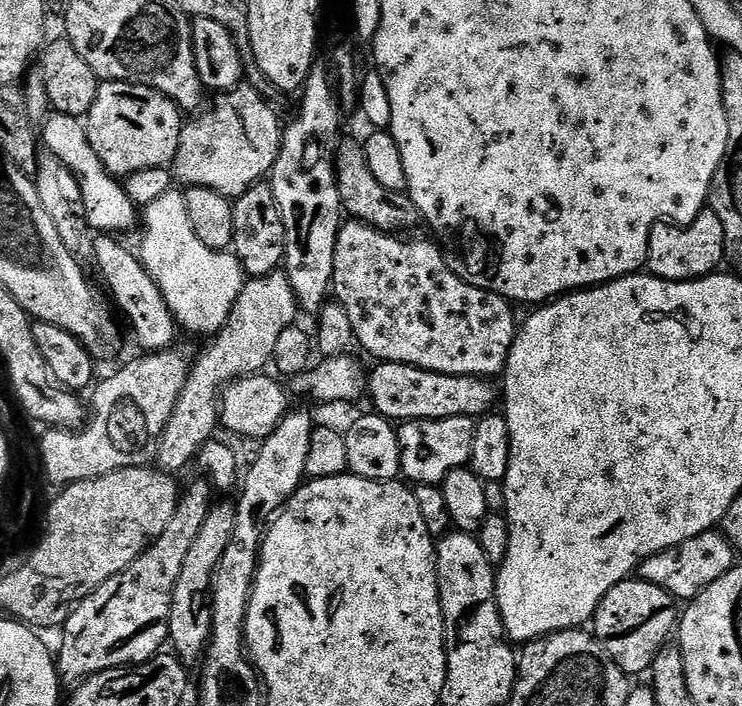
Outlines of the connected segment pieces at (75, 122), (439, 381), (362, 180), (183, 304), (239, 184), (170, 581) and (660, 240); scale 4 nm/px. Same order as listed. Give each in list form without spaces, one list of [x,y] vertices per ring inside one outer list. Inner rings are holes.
[[[52,112],[42,121],[42,144],[47,155],[58,158],[74,174],[78,186],[82,190],[82,202],[86,202],[86,218],[90,222],[93,233],[120,234],[127,228],[137,227],[138,206],[126,194],[123,183],[117,177],[111,176],[106,166],[94,154],[94,146],[88,141],[88,129],[85,121],[78,116]]]
[[[383,362],[375,365],[373,372],[366,376],[366,396],[372,399],[372,404],[377,413],[385,416],[393,422],[407,422],[410,420],[445,420],[446,418],[458,418],[470,416],[479,418],[487,416],[498,404],[498,388],[491,379],[479,376],[451,376],[450,374],[438,374],[430,370],[415,368],[409,364],[386,364]]]
[[[341,137],[334,153],[339,196],[343,211],[353,220],[372,225],[383,232],[400,234],[414,227],[421,221],[421,215],[413,202],[404,192],[394,192],[386,189],[371,174],[366,163],[363,143],[358,139]]]
[[[183,191],[167,192],[162,194],[162,198],[158,198],[157,201],[143,205],[142,228],[143,224],[144,241],[140,244],[140,250],[138,249],[139,260],[157,283],[158,290],[165,298],[177,325],[183,331],[185,328],[186,331],[193,332],[196,336],[215,337],[216,333],[221,332],[226,326],[230,318],[230,310],[246,283],[246,273],[240,265],[240,259],[231,251],[210,250],[210,246],[206,246],[198,238],[198,234],[194,234],[194,226],[190,226],[190,218],[186,214]]]
[[[241,86],[227,94],[215,97],[216,105],[212,109],[201,111],[199,115],[183,125],[180,129],[180,145],[172,159],[170,171],[177,185],[189,188],[209,188],[223,196],[235,198],[261,183],[271,173],[274,162],[280,153],[282,139],[282,120],[267,104],[265,93],[259,92],[254,86]]]
[[[201,478],[197,484],[192,484],[180,497],[176,505],[174,518],[170,518],[170,526],[162,530],[162,534],[149,544],[146,551],[126,570],[114,574],[91,596],[87,596],[82,603],[77,604],[70,614],[70,618],[62,625],[64,637],[60,640],[60,656],[58,652],[58,671],[65,681],[83,682],[90,676],[97,676],[100,672],[109,672],[111,668],[126,668],[138,664],[146,664],[158,655],[160,648],[169,643],[168,619],[172,605],[172,591],[178,582],[178,574],[182,574],[182,562],[186,562],[186,553],[194,538],[202,531],[202,522],[206,522],[206,514],[214,503],[214,489],[207,479]]]
[[[705,210],[694,218],[687,226],[676,226],[672,232],[660,233],[653,231],[648,237],[648,259],[646,268],[651,275],[669,280],[682,282],[683,280],[697,280],[703,276],[713,275],[716,263],[724,260],[724,231],[718,214]]]

